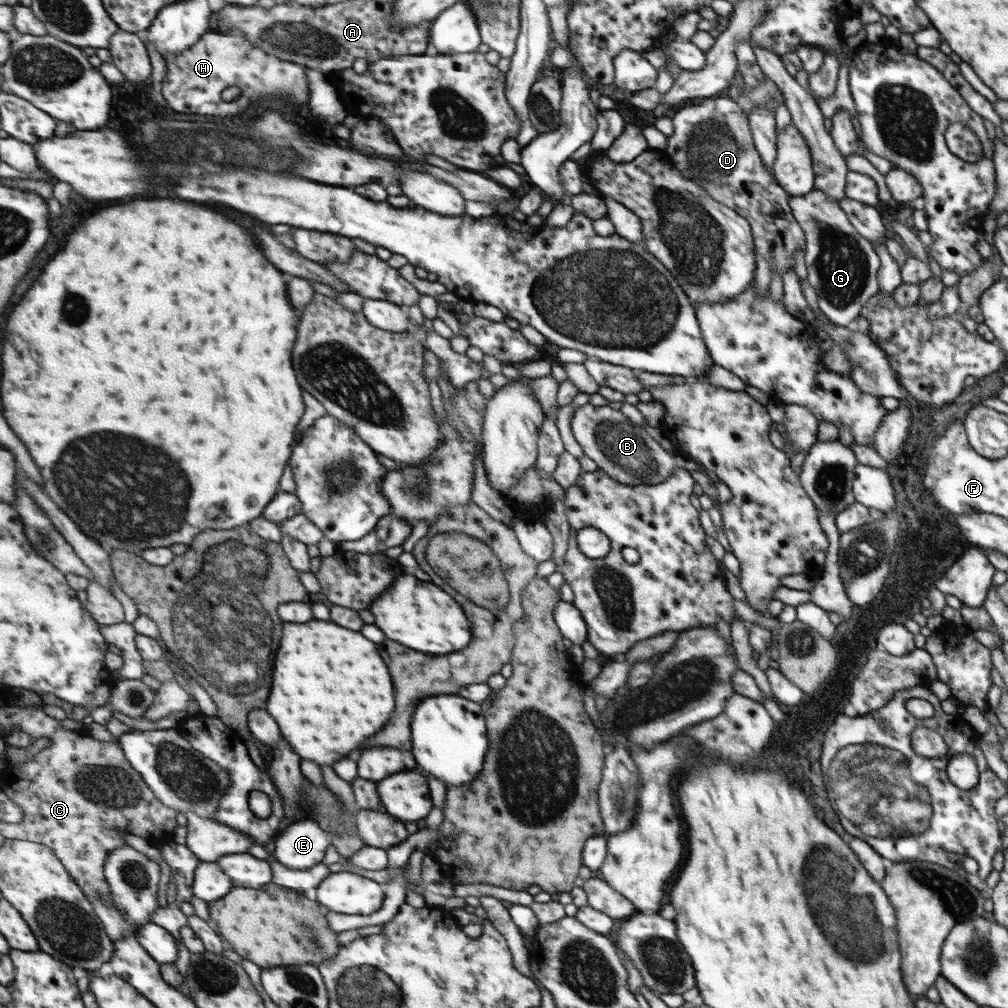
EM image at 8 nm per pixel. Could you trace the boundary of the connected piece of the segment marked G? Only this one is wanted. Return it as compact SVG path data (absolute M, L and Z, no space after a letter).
M812 190L812 193L803 196L791 196L791 211L793 218L804 231L804 265L806 268L806 280L813 288L819 310L826 316L829 322L835 326L853 326L864 304L878 292L877 271L880 266L878 256L872 243L863 238L848 221L847 214L837 200L826 192Z

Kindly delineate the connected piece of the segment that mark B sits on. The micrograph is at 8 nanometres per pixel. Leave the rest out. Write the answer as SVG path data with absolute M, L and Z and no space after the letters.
M589 403L575 409L570 420L570 430L574 439L582 448L582 454L588 456L598 469L605 471L617 482L629 486L653 486L667 480L677 467L688 471L701 470L708 478L715 478L710 470L678 454L667 453L655 440L645 433L641 425L635 425L621 411L608 405L591 406Z

